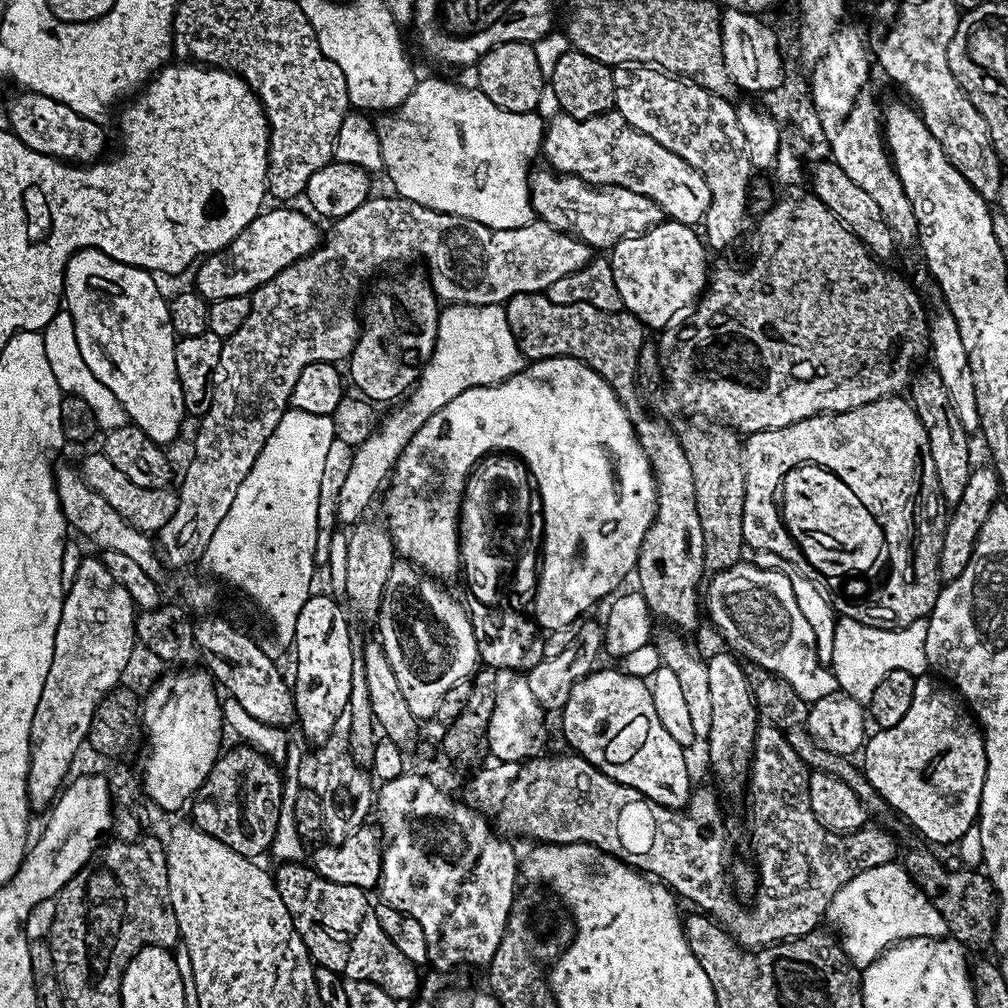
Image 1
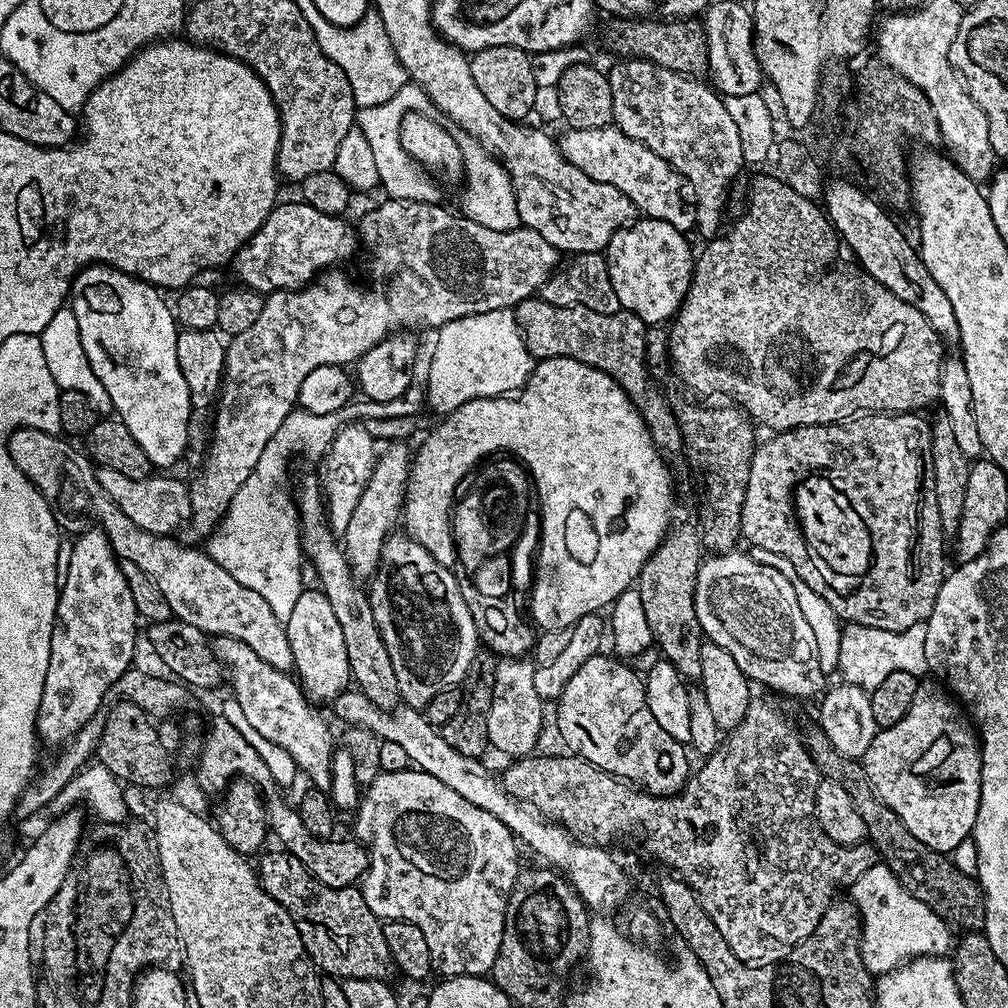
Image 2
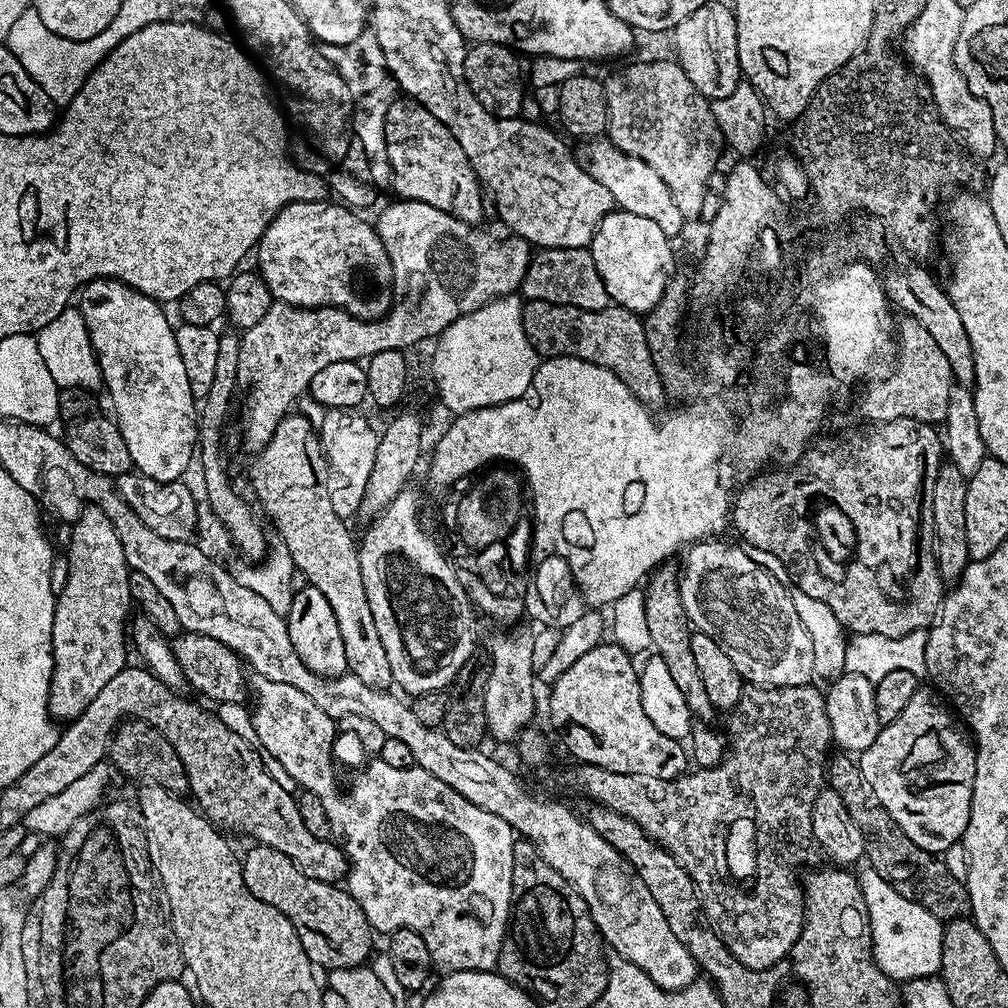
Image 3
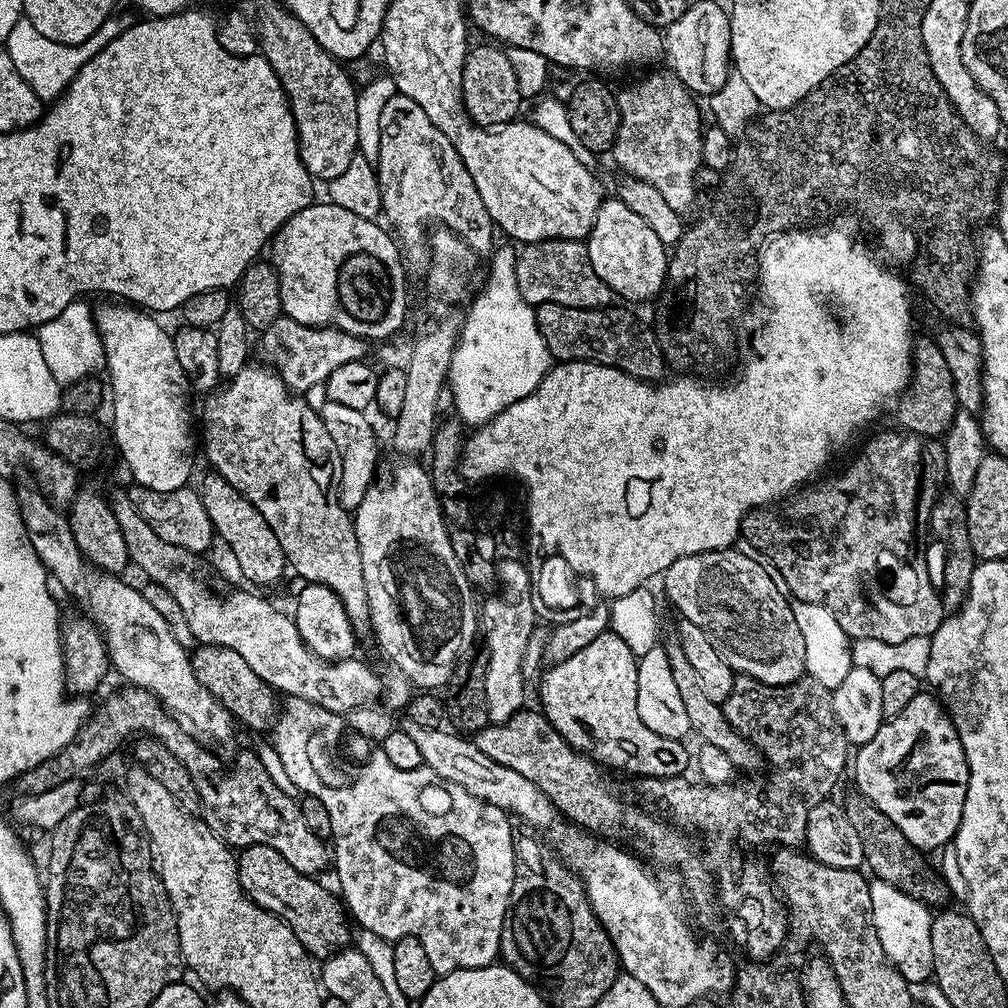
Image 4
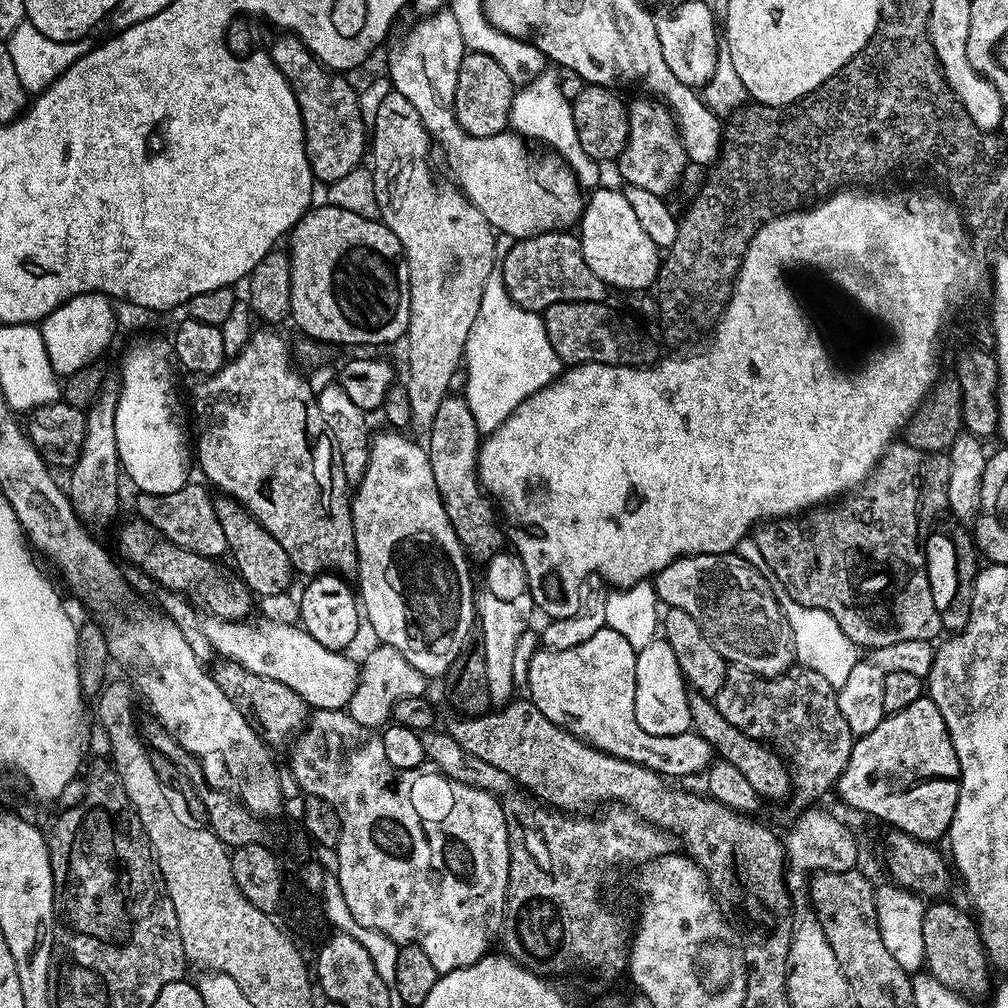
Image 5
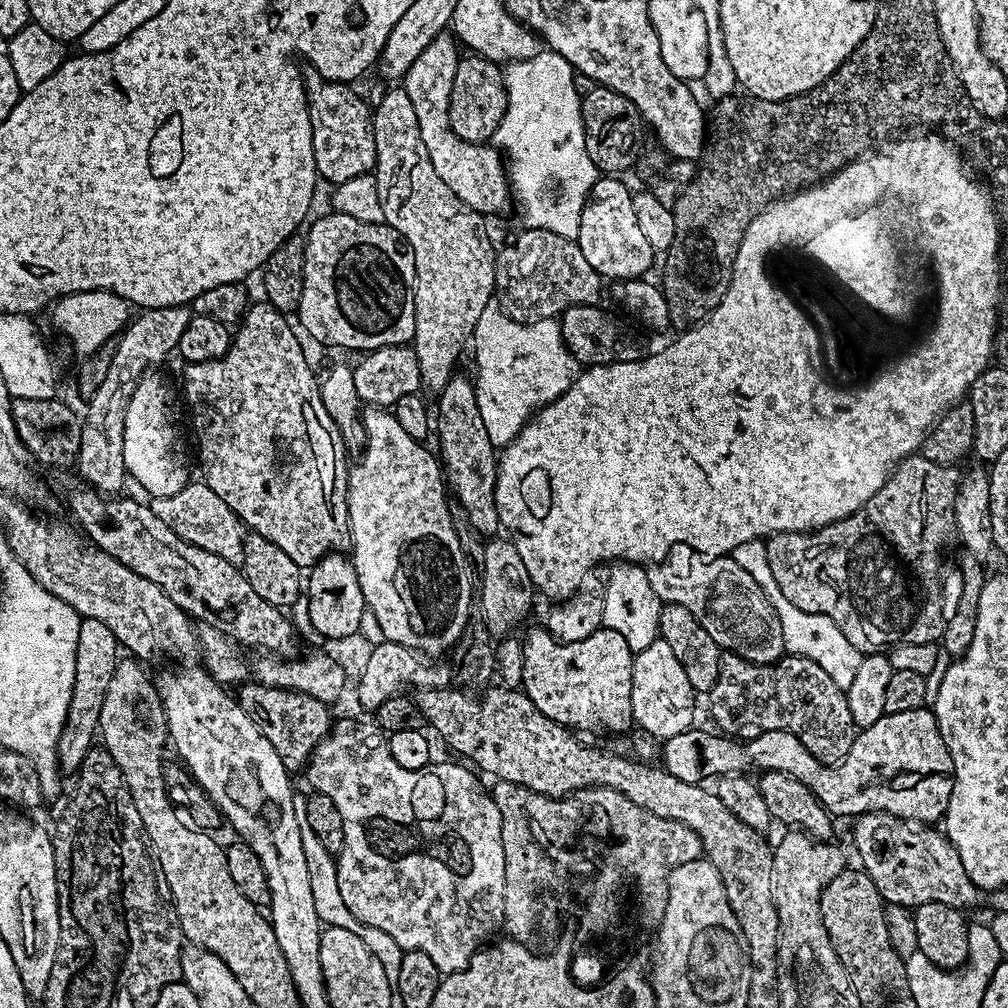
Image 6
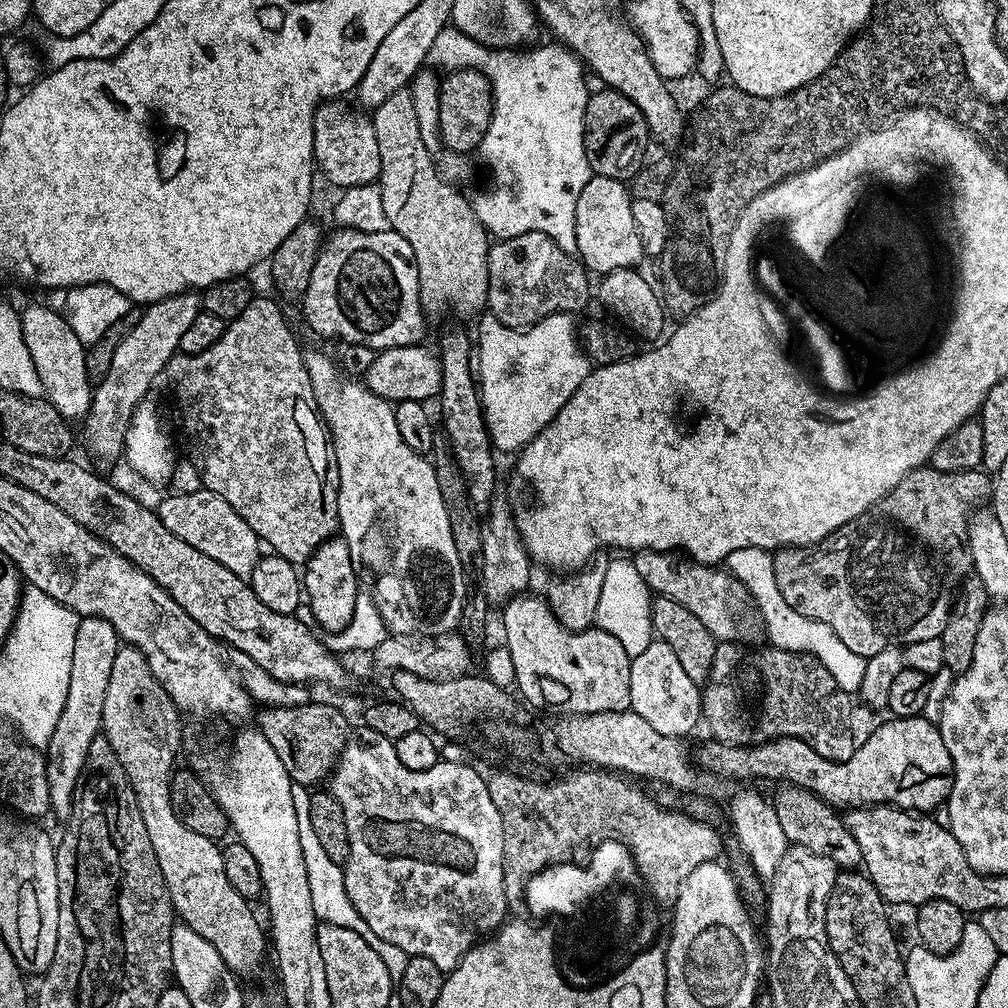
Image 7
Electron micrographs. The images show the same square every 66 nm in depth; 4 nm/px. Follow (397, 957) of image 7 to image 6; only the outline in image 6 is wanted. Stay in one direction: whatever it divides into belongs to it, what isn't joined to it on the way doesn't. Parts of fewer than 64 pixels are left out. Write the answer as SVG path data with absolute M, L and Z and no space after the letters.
M301 819L300 829L302 830L302 850L306 850L306 867L310 870L310 891L314 893L314 910L318 910L321 925L329 928L342 926L346 930L358 934L358 938L362 938L362 942L366 942L366 946L370 946L374 958L378 958L378 962L382 962L382 970L386 970L386 978L390 978L394 982L398 978L398 970L402 970L402 958L405 951L390 938L390 934L382 934L382 930L374 930L374 926L366 926L362 922L358 922L358 918L354 918L354 914L350 914L346 902L342 902L342 893L338 891L337 857L328 852L326 846L322 846L322 842L318 842L314 830L310 830L310 822Z

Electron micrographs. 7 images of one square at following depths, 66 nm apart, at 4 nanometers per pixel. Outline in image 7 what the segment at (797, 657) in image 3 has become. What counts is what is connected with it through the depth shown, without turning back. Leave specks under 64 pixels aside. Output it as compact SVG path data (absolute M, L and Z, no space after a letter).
M649 548L639 549L631 557L631 562L639 583L641 580L656 596L674 598L678 606L686 606L686 610L690 610L690 614L694 614L694 618L698 618L698 622L710 630L717 642L752 646L759 636L765 635L764 622L746 586L723 567L697 564L683 555L655 552Z

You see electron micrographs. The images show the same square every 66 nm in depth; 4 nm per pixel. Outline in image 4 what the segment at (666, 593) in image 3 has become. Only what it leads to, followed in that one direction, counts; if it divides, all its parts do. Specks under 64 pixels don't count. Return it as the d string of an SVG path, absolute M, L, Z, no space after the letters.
M672 642L667 645L668 650L668 661L670 662L670 670L674 674L674 683L678 685L678 694L682 698L682 703L686 709L686 714L690 718L690 726L692 732L695 735L700 735L699 738L703 743L709 744L710 746L718 746L718 750L722 750L730 758L730 762L734 762L737 773L744 774L744 772L760 772L763 773L766 768L766 761L764 759L763 752L758 751L748 739L745 738L742 733L734 728L724 717L723 707L719 704L715 704L708 695L702 691L702 685L699 678L696 675L693 667L690 666L690 662L686 660L686 654L682 652L682 646L678 642Z

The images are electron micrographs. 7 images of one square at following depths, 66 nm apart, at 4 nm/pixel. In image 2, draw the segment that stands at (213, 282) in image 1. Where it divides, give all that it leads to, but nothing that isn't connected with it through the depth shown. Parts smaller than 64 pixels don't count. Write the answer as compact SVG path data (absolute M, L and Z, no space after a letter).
M307 202L300 204L277 203L271 214L260 221L260 228L236 251L230 261L230 268L236 271L236 276L245 288L252 288L261 294L269 292L287 292L294 288L302 288L312 283L317 276L333 266L340 266L343 260L348 260L358 249L358 232L340 216L331 216Z

